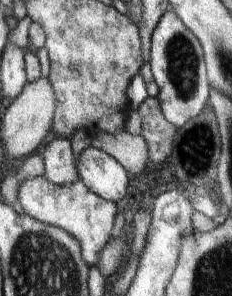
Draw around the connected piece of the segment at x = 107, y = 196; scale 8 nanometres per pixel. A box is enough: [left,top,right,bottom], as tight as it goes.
[77,148,128,203]

